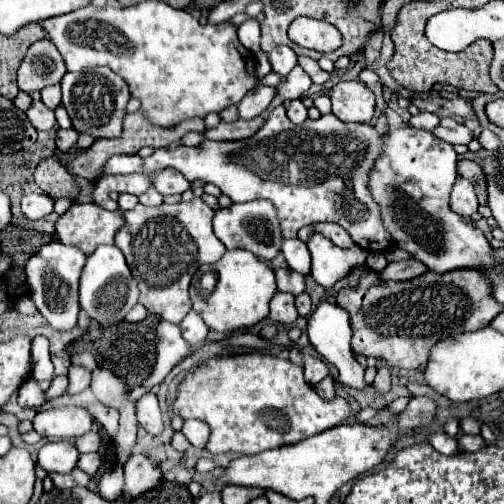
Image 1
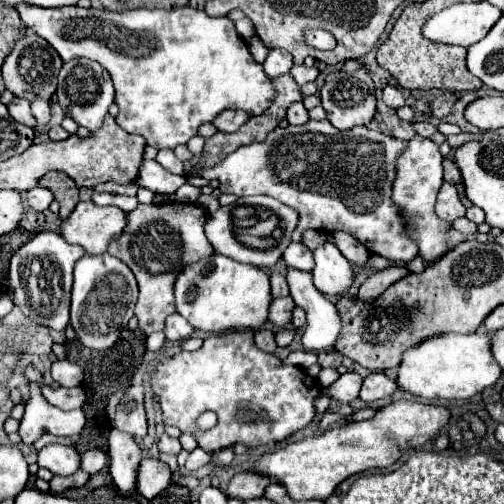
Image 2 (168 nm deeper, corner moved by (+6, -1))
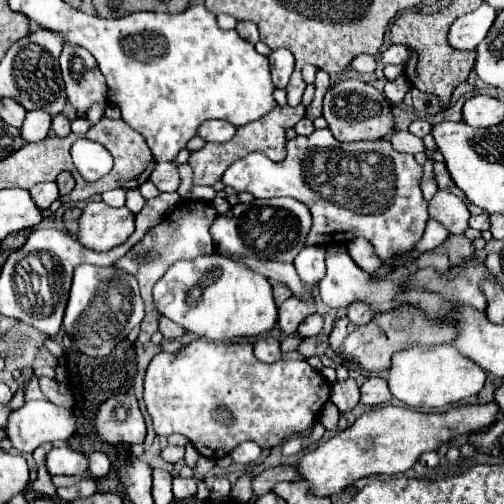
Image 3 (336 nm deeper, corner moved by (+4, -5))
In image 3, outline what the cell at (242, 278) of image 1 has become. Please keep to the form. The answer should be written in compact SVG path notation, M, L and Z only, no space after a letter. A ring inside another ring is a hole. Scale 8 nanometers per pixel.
M210 254L210 256L202 256L202 258L180 260L168 268L164 278L158 280L158 284L154 286L156 308L166 318L180 324L184 330L190 330L202 338L216 340L216 342L232 340L236 336L258 336L262 332L272 330L278 314L276 314L276 304L272 298L270 282L264 276L260 276L258 272L250 270L246 264L236 262L232 258L226 258L220 254Z

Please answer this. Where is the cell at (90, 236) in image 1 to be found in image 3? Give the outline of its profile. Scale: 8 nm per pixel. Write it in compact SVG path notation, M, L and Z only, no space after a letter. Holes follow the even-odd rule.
M88 202L78 220L78 242L94 252L108 252L124 244L134 232L134 214L124 208L110 208L104 202Z

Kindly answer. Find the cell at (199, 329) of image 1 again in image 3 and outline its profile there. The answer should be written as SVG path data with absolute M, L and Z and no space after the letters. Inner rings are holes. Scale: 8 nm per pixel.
M162 316L160 318L160 332L164 334L166 340L176 340L176 338L184 336L186 330L182 330L182 326L178 326L176 322L172 322L172 320L168 320L168 318Z

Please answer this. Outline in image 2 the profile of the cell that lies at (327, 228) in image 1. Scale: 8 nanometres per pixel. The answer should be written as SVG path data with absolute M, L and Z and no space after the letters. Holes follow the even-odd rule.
M334 232L334 234L328 234L328 240L332 244L338 246L338 250L356 266L364 266L366 260L370 258L370 252L366 250L366 246L362 242L358 242L354 236L350 234L344 234L344 232Z

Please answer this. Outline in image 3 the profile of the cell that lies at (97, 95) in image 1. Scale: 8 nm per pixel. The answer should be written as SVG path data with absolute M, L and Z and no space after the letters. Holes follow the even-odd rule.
M64 44L60 54L60 68L68 102L74 106L78 116L86 116L94 104L108 100L106 80L102 78L102 72L98 76L98 64L88 50Z

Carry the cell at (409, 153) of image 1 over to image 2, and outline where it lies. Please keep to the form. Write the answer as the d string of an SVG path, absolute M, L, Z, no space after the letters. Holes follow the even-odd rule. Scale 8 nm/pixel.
M414 136L408 142L408 148L400 154L398 162L398 174L394 180L394 188L392 188L392 198L394 204L404 212L404 220L406 220L406 228L410 230L410 236L418 242L420 248L420 256L432 264L434 260L438 260L448 248L448 240L446 234L450 230L450 224L440 220L434 214L434 204L436 204L436 194L442 186L442 156L438 146L432 140Z

